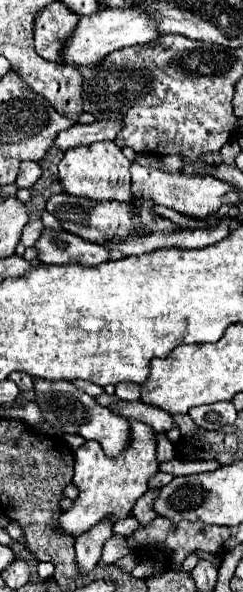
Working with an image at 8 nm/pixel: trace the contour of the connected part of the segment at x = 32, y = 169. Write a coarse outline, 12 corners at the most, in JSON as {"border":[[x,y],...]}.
{"border":[[22,162],[18,188],[32,188],[42,170],[38,162]]}

